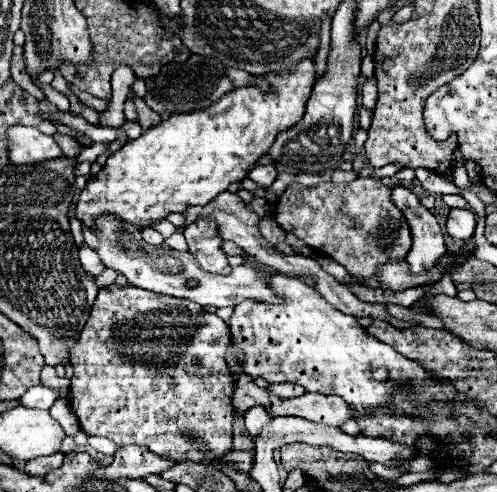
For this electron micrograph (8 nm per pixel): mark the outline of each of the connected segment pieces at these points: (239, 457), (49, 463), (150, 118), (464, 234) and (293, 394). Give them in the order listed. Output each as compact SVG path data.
M243 450L231 452L231 462L237 466L237 470L243 470L243 472L249 472L253 468L253 458L255 458L253 452L243 452Z
M53 454L53 456L41 456L41 458L33 458L27 462L25 472L29 476L45 476L53 470L57 470L63 464L63 454Z
M129 92L129 96L133 98L133 104L135 104L137 114L139 114L139 124L141 124L143 130L149 130L151 124L159 124L161 122L161 116L157 112L153 112L151 108L147 108L147 104L139 96L133 96L133 92Z
M451 208L447 218L447 232L453 238L469 240L475 230L475 214L467 208Z
M269 384L267 392L273 394L273 396L277 396L277 398L283 398L283 400L297 398L297 396L305 394L305 390L301 386L295 386L295 384Z

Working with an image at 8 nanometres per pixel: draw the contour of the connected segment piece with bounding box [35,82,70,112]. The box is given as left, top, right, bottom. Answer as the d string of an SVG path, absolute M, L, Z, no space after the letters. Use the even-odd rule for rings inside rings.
M39 82L35 83L43 90L43 93L45 94L49 102L51 102L53 105L55 105L59 110L63 112L69 111L70 103L68 98L64 94L52 88L50 84L41 84Z

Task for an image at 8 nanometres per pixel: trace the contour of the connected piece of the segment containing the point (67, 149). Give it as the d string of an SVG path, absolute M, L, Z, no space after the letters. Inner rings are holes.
M55 134L55 142L59 144L59 148L63 150L63 156L67 156L67 158L75 158L79 152L81 152L81 148L83 148L83 144L81 142L77 142L75 138L71 138L71 136L65 136L65 134Z

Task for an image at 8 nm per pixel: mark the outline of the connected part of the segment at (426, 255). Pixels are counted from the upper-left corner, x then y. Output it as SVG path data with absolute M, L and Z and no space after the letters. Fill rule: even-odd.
M405 186L393 188L393 204L403 210L413 234L413 248L405 258L405 262L409 264L409 274L423 274L447 254L441 226L435 214L429 212L419 202L419 198Z

